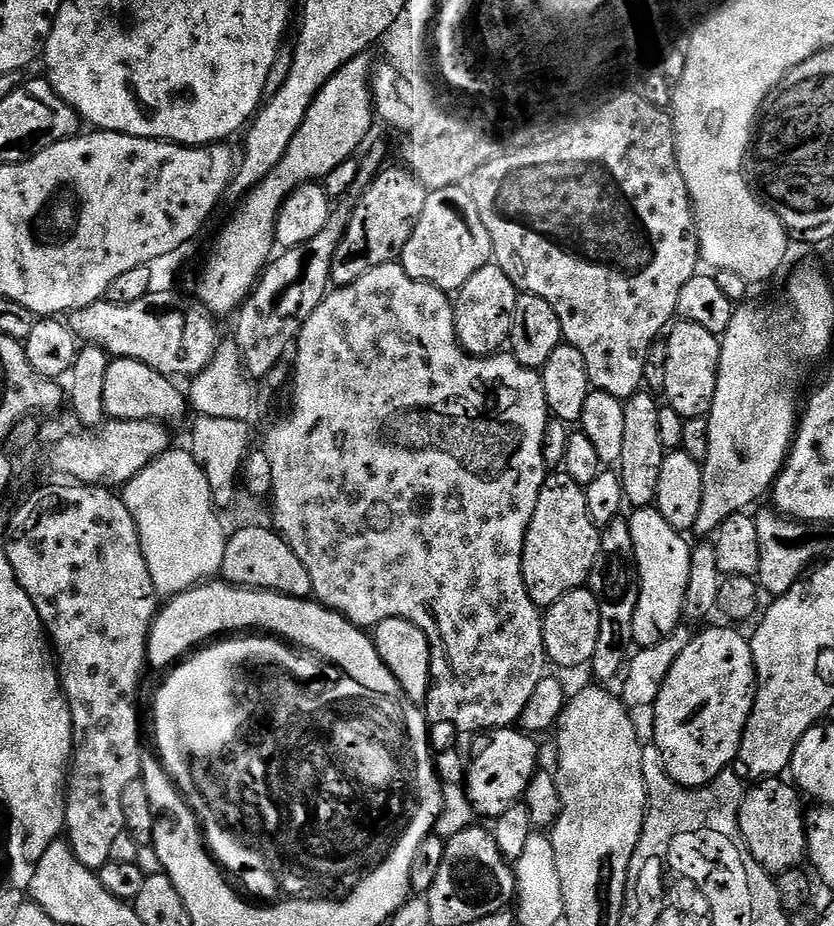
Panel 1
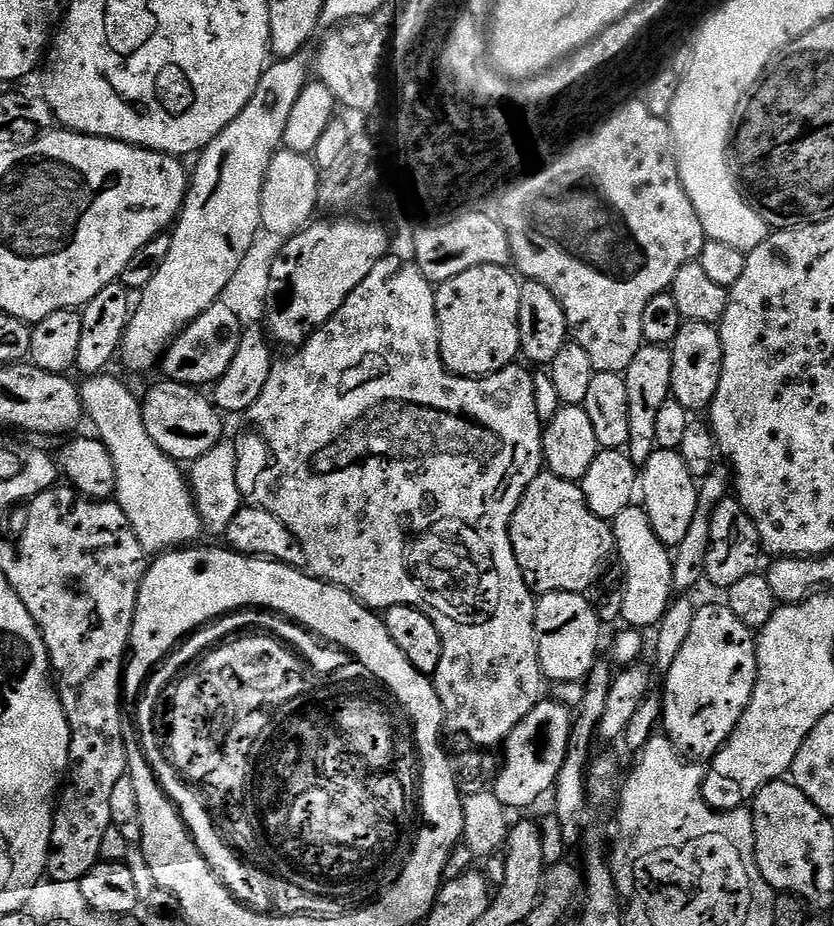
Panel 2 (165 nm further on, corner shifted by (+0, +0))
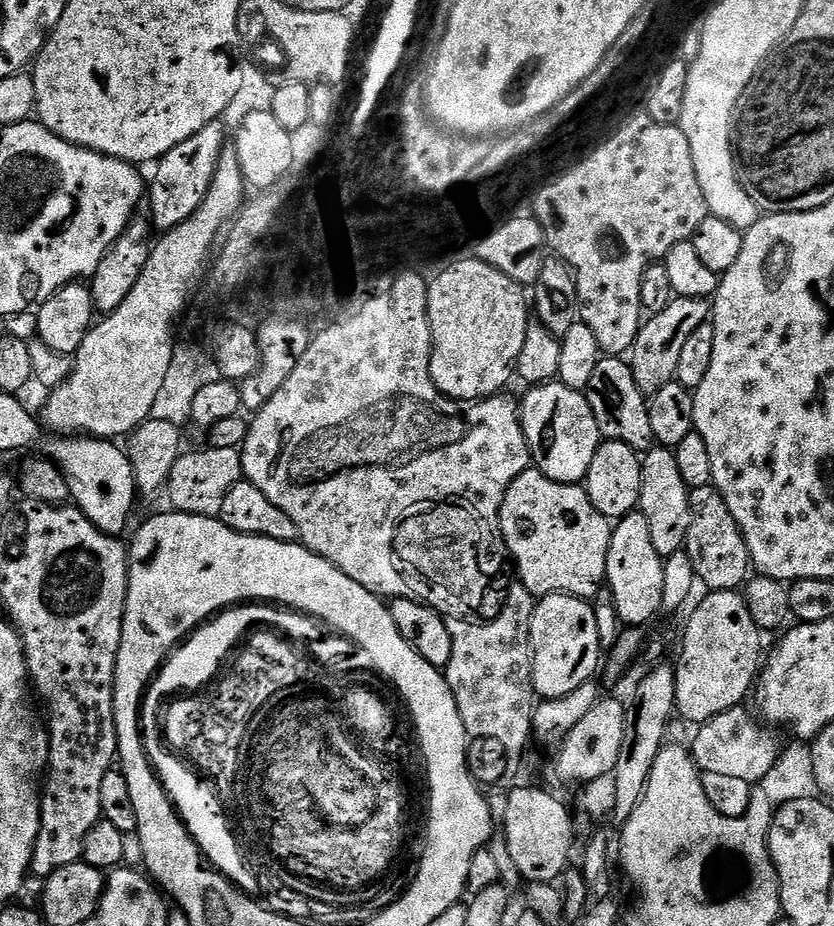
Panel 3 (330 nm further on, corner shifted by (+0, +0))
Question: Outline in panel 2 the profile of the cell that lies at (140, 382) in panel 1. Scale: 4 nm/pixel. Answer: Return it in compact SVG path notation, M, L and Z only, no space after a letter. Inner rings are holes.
M165 378L160 382L161 384L154 385L142 396L141 412L146 434L154 438L156 445L171 460L193 462L202 458L208 450L213 450L214 446L218 446L225 439L225 417L199 387L179 384L178 381Z

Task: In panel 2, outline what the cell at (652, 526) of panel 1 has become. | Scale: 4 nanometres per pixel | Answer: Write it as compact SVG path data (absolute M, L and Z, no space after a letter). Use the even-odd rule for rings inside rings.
M629 506L611 521L614 537L614 552L622 565L622 606L620 614L625 624L632 630L652 630L666 614L669 604L674 599L672 586L673 553L654 534L650 518L643 507Z

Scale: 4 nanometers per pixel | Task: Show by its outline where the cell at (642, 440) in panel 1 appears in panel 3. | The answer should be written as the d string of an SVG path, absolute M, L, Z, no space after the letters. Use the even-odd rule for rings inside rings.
M676 296L661 312L653 312L640 325L640 333L630 353L630 363L634 382L645 397L658 394L668 383L675 381L678 362L684 349L686 338L698 330L698 326L709 323L710 304L708 300Z

